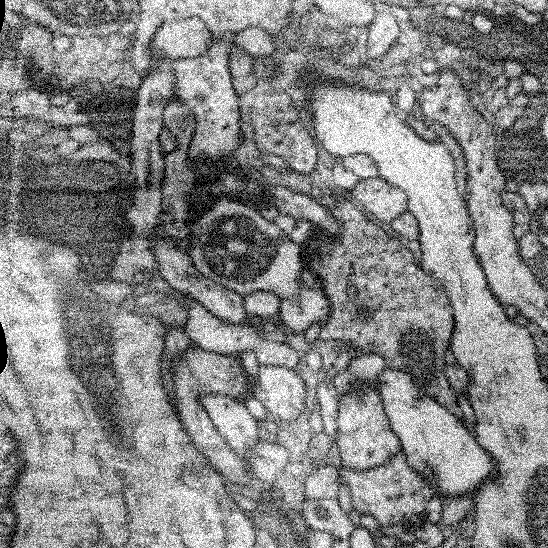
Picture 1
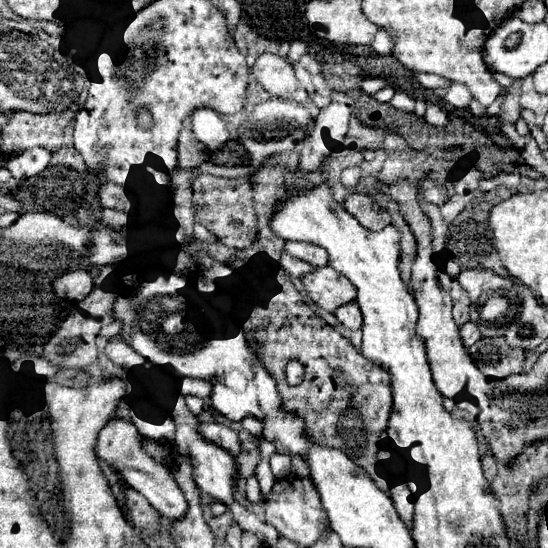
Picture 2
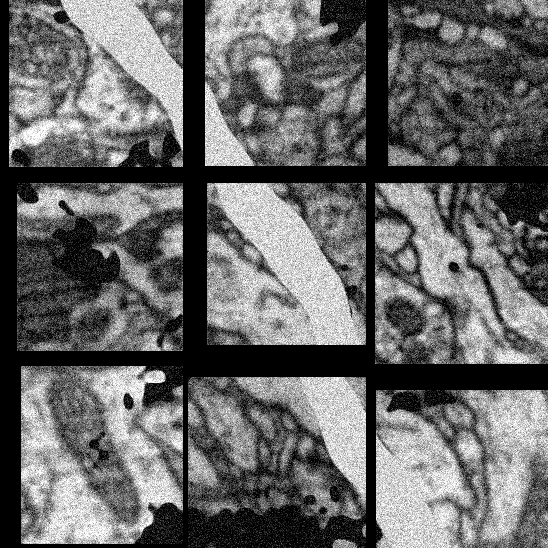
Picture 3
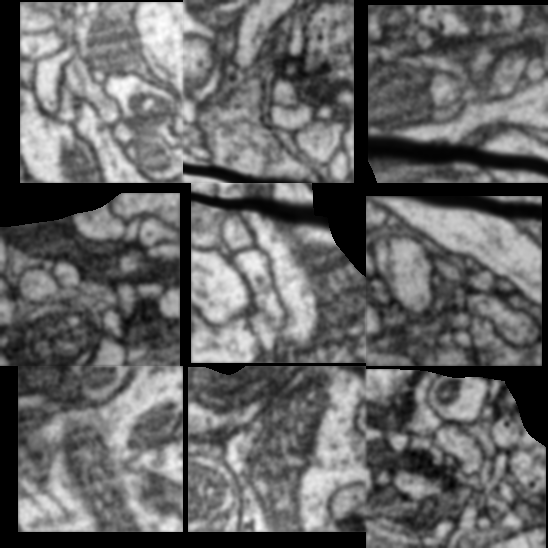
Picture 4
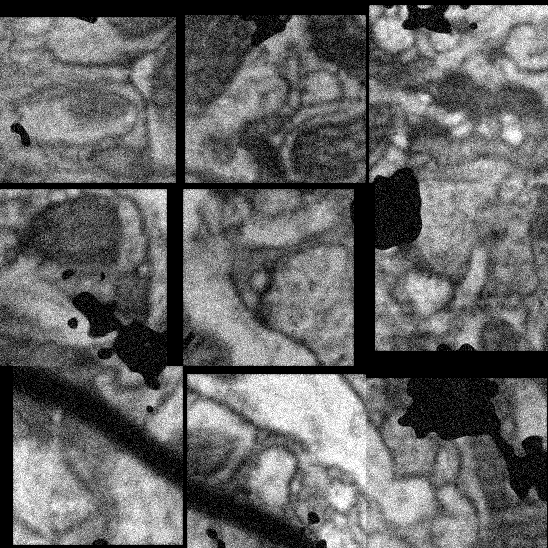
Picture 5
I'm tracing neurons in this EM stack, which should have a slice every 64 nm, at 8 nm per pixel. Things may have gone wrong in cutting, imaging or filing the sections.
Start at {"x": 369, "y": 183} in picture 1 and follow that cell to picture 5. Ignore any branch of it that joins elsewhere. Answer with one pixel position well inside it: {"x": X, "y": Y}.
{"x": 430, "y": 294}

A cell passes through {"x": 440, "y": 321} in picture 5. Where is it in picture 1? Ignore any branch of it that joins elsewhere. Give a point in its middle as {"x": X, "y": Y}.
{"x": 407, "y": 227}

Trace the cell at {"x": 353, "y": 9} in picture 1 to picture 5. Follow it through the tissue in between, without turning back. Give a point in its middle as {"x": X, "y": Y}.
{"x": 317, "y": 87}

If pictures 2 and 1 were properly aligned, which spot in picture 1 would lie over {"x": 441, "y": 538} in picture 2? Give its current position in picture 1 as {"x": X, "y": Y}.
{"x": 507, "y": 449}

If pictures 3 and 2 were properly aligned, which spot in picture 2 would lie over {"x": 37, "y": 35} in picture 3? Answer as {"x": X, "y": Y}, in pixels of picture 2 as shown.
{"x": 47, "y": 58}

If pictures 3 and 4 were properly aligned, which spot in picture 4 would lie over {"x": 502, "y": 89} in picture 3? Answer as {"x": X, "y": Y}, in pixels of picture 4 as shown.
{"x": 419, "y": 529}

